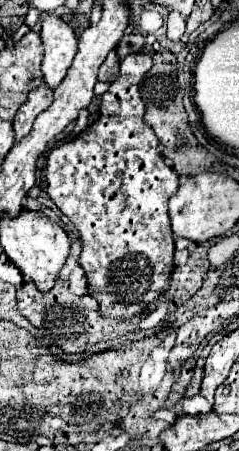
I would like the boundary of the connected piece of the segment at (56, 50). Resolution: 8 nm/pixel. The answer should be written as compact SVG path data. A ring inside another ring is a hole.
M45 16L41 24L41 40L45 46L45 58L41 68L45 84L57 88L67 76L67 70L71 68L71 62L77 54L77 36L73 28L57 16Z

